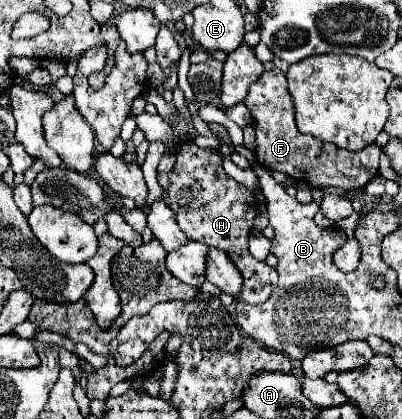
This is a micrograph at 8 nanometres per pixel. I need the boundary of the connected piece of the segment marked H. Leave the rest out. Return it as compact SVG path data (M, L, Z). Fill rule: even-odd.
M183 141L175 145L175 155L177 161L173 171L159 175L159 183L165 191L163 201L175 211L177 223L189 239L223 249L241 271L243 287L237 293L237 301L253 305L263 303L277 287L277 271L267 267L267 263L253 259L247 249L247 239L257 215L253 193L223 171L221 155L217 151L201 149L193 141Z

